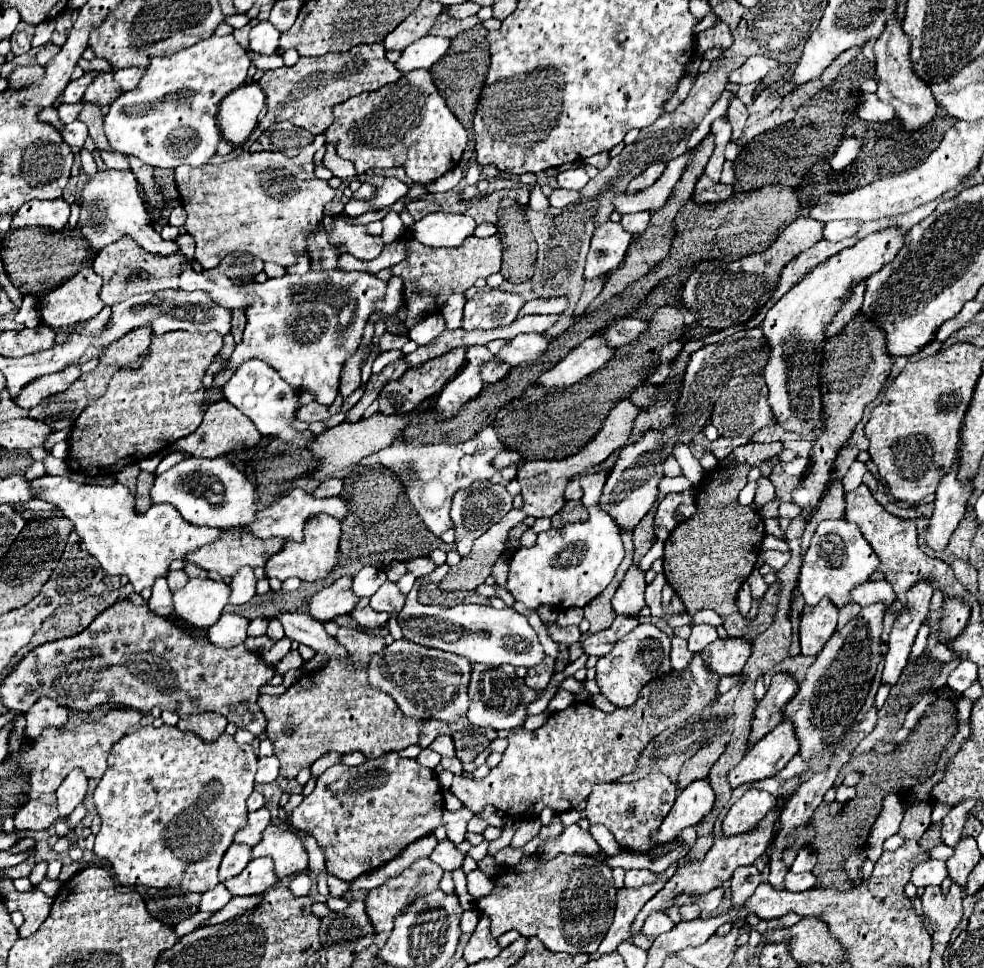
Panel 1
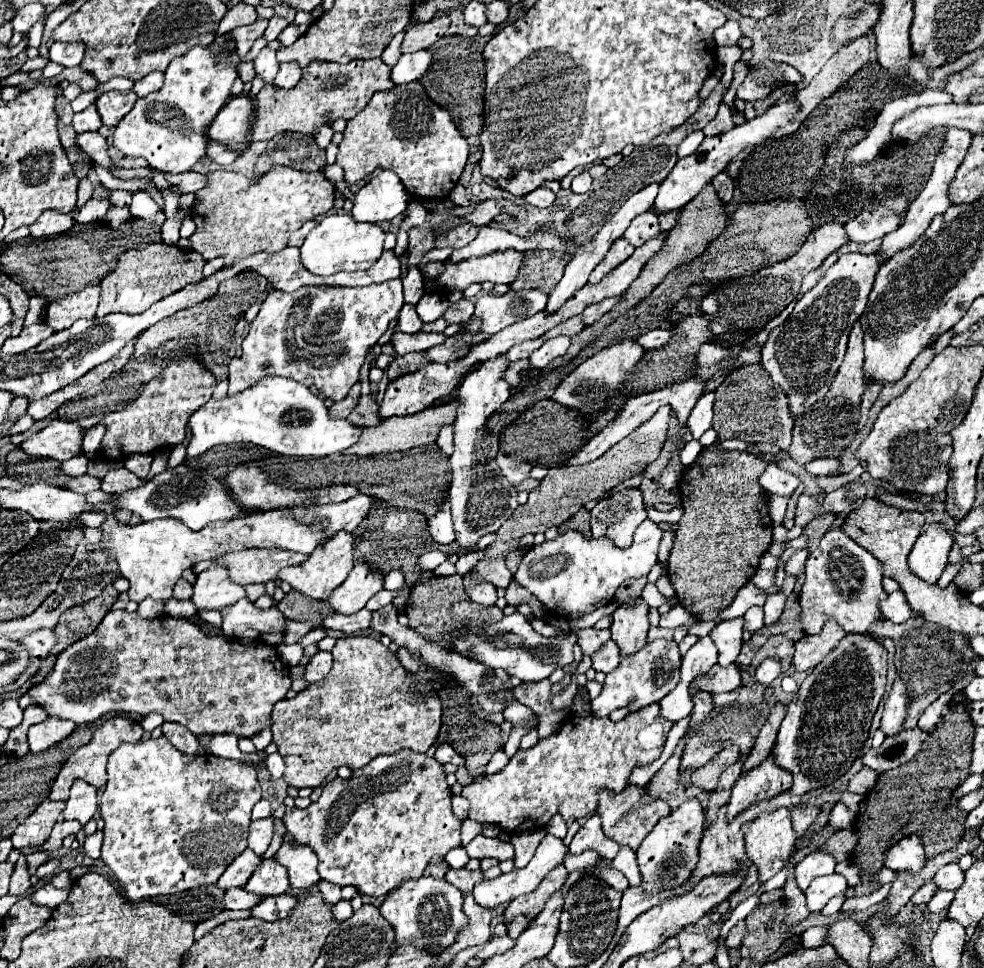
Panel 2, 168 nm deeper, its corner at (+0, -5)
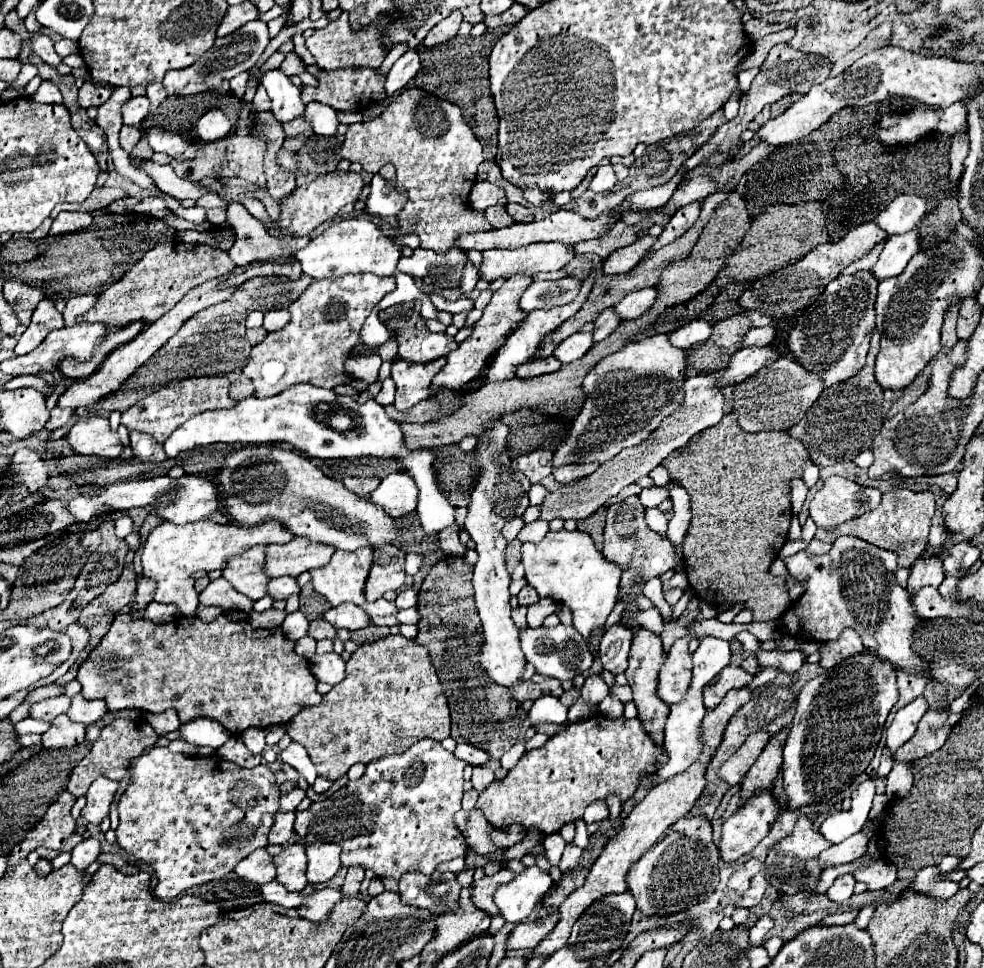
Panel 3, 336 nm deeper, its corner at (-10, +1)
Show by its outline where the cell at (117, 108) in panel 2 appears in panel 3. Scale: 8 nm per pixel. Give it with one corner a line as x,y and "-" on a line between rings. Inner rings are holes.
131,97
123,105
123,123
125,125
139,125
149,113
149,99
147,97

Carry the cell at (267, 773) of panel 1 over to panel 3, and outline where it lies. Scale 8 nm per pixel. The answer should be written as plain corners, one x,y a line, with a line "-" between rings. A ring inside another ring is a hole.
293,741
285,751
281,751
279,759
283,763
291,765
293,769
297,769
299,773
303,773
305,779
307,779
307,783
313,785
313,781
317,777
317,771
315,771
315,765
311,763
311,759
309,759
309,755
307,755
307,751
305,751
303,745
299,745
299,743

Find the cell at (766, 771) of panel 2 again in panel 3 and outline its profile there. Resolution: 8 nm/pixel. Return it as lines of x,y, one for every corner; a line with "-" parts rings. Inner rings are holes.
759,791
743,807
737,809
723,825
719,853
725,863
733,863
747,855
771,829
779,817
779,807
771,791

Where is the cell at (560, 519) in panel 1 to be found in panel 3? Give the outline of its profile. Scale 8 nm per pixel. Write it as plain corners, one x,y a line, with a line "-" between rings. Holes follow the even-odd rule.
599,511
593,517
587,517
583,521
577,523
577,529
585,531
591,535
591,539
595,541
595,547
601,551
603,549
603,529
605,529
605,511

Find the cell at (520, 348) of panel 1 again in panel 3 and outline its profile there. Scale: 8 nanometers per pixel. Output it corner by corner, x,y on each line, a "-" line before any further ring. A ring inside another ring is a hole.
579,331
575,335
571,335
569,339
565,339
557,349
555,349
555,357
561,361
561,363
571,363
571,361
577,361
579,357
583,357
591,345
595,345
593,341
593,335
591,333
585,333
585,331

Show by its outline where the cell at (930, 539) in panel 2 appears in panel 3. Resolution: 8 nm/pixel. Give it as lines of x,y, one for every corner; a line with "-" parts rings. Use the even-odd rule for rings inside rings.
933,555
927,561
915,561
907,581
907,591
913,597
921,587
925,585
939,587
941,583
943,583
943,563

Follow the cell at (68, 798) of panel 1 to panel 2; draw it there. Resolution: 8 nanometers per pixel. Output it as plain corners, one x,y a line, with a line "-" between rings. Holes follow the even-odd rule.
77,779
71,787
71,795
65,801
65,819
77,819
85,825
97,811
97,789
89,783

